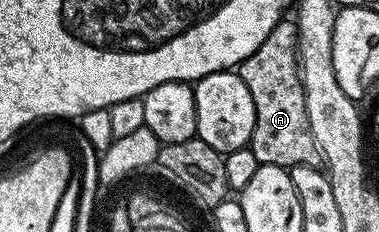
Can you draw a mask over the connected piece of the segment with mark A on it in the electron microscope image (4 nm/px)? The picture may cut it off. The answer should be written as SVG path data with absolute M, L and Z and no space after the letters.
M283 19L268 31L268 39L248 55L236 70L252 91L256 103L256 127L249 148L259 165L279 165L291 169L294 165L323 164L322 152L314 141L304 103L304 87L298 70L298 27L293 20Z

